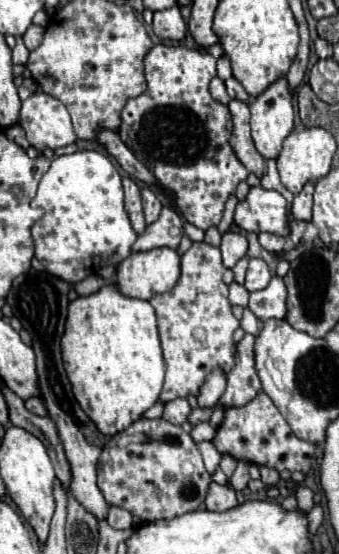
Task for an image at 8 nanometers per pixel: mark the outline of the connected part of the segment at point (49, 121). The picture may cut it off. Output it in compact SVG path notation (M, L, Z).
M34 92L22 102L18 124L24 128L28 142L38 152L76 142L74 126L66 106L44 92Z

